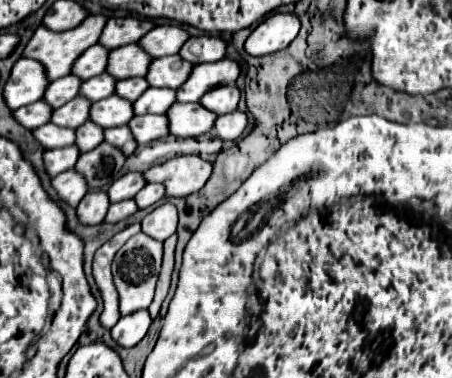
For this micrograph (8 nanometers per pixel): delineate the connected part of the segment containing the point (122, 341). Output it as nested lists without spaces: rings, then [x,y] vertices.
[[[140,309],[136,313],[130,313],[128,317],[120,317],[116,327],[112,329],[112,339],[122,347],[134,347],[144,339],[150,323],[152,319],[148,309]]]

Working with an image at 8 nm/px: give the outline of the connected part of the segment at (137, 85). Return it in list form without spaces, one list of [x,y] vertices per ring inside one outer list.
[[[132,77],[132,79],[122,79],[116,83],[116,95],[128,99],[128,101],[136,101],[146,89],[148,89],[148,81],[142,77]]]

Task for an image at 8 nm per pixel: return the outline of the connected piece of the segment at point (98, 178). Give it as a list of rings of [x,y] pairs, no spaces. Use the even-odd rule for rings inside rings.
[[[104,143],[88,153],[82,153],[74,169],[86,177],[90,189],[108,189],[108,185],[120,177],[124,161],[126,155],[120,153],[120,149]]]

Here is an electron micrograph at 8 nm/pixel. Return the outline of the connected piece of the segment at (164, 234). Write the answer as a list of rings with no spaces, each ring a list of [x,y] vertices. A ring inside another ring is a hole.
[[[172,203],[158,205],[152,213],[142,219],[142,231],[158,241],[166,241],[170,235],[176,233],[178,225],[178,211]]]

